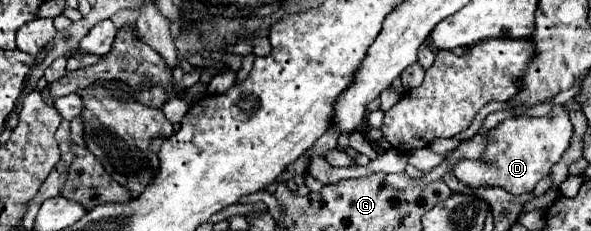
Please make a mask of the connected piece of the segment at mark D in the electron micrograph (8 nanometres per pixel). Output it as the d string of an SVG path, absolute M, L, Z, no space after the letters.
M555 107L545 117L509 117L491 131L491 145L483 161L461 161L455 167L455 175L459 181L473 187L497 185L513 195L523 195L527 191L543 195L551 187L551 177L547 173L570 146L572 135L573 125L565 107Z

